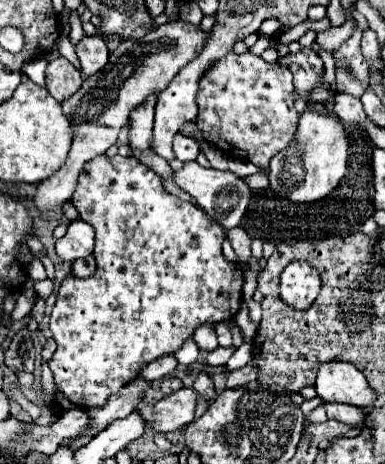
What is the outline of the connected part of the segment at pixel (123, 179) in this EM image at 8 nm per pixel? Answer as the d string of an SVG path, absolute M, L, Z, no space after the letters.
M99 155L91 161L87 161L85 167L81 169L79 183L73 193L73 205L77 207L79 217L95 229L93 257L99 265L91 277L79 279L79 277L69 275L69 279L65 279L57 289L57 303L51 313L51 333L53 333L53 339L57 341L57 351L49 363L49 369L53 371L57 389L65 391L65 397L69 401L73 401L77 407L87 409L87 407L103 405L109 399L109 395L119 393L119 389L125 387L127 383L131 383L137 377L139 369L143 369L147 363L155 361L157 357L175 353L183 345L183 341L193 335L193 331L199 325L203 325L203 323L215 325L215 323L233 319L241 307L241 301L243 301L243 277L241 277L241 269L237 269L237 265L227 261L225 255L221 253L221 239L225 239L225 229L221 229L221 225L217 225L217 221L211 221L205 215L205 211L201 211L199 207L195 207L187 201L179 201L179 197L175 197L175 195L169 195L161 185L161 177L155 171L151 171L149 167L145 167L143 163L139 163L135 157Z

